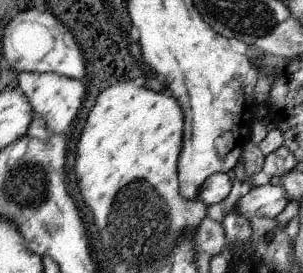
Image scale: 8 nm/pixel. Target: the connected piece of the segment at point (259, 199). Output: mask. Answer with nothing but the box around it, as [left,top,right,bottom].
[235,183,287,221]

